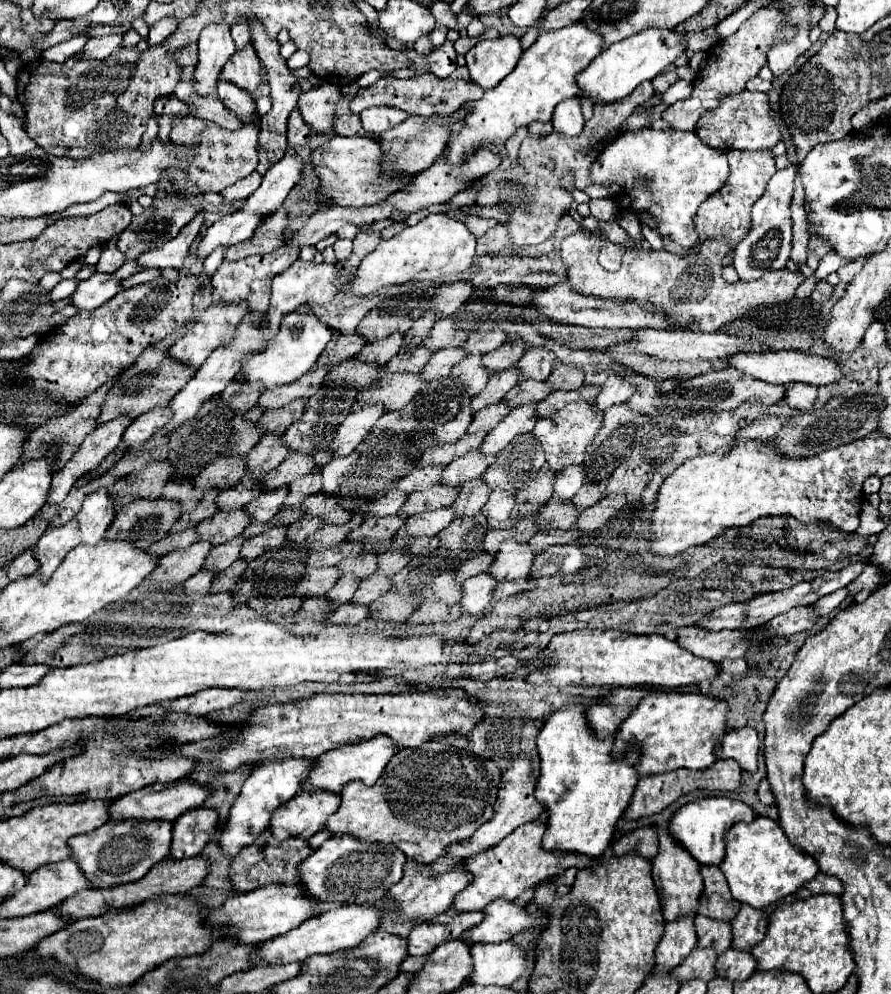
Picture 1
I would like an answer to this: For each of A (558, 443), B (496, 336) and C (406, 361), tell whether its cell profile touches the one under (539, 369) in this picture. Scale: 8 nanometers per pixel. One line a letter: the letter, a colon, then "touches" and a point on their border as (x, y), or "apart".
A: apart
B: apart
C: apart

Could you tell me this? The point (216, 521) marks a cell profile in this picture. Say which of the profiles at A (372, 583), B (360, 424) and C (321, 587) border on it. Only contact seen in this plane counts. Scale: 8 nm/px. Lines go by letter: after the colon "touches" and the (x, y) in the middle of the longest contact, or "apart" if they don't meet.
A: apart
B: apart
C: apart

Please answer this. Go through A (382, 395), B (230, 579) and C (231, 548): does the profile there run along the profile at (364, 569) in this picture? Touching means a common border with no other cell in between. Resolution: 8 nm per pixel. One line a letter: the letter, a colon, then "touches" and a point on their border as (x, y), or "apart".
A: apart
B: apart
C: apart

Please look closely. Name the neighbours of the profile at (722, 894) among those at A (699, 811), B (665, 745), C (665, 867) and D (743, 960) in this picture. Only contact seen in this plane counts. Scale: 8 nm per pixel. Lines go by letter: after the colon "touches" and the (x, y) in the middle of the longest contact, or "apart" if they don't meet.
A: touches (710, 864)
B: apart
C: touches (702, 888)
D: apart

